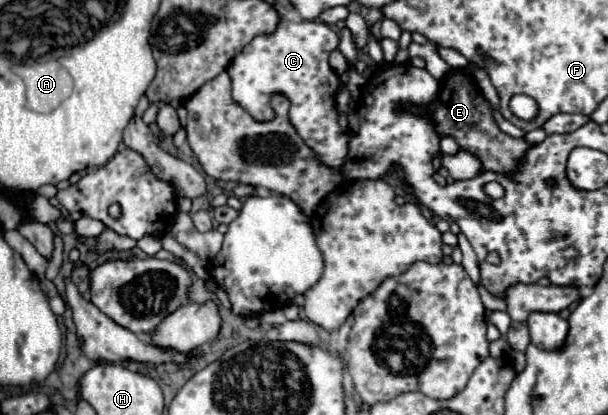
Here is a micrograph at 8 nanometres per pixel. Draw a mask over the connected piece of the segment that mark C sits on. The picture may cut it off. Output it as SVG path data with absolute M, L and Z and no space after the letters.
M280 20L274 34L256 36L228 66L232 82L232 98L250 114L254 120L268 122L274 118L270 100L264 100L264 90L274 90L290 100L290 122L302 140L316 152L326 166L342 166L348 154L348 134L338 122L336 92L340 88L340 76L330 68L328 56L338 48L338 34L320 20L306 20L292 24Z

